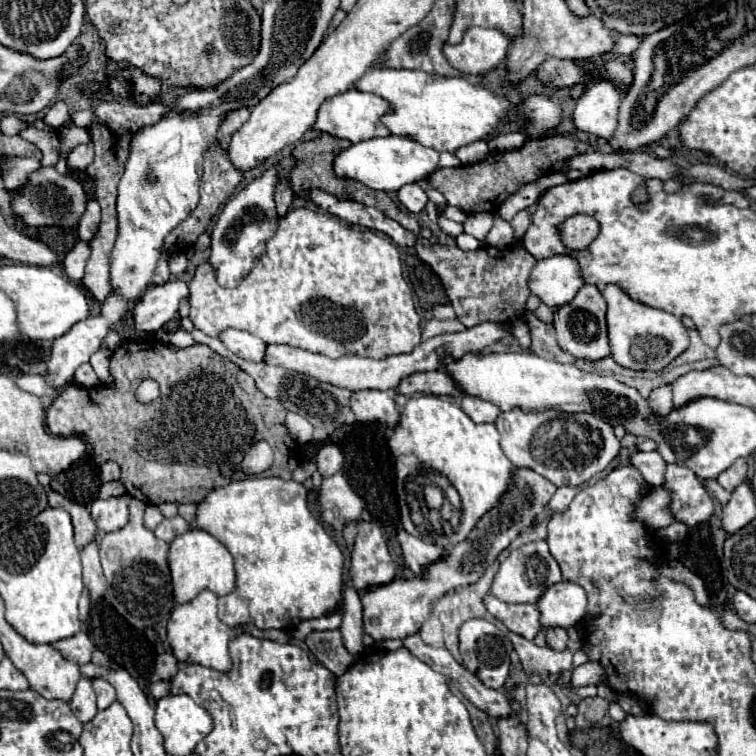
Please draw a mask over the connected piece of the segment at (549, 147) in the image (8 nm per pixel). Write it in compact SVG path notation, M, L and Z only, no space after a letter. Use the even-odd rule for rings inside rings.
M551 136L541 142L527 142L517 150L491 152L483 162L457 168L441 168L431 174L431 184L447 198L447 202L467 214L495 212L507 196L511 196L521 184L535 182L551 172L553 162L575 156L575 140L571 136Z

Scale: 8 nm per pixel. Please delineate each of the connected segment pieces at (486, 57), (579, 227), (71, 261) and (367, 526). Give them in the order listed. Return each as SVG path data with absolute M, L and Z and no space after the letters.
M469 28L459 44L445 44L443 54L455 70L485 76L505 60L509 44L511 40L499 30Z
M579 214L579 216L567 218L561 224L561 238L563 238L563 244L571 250L585 250L595 240L599 230L601 226L595 218Z
M77 242L75 248L63 260L63 270L65 270L69 280L79 282L83 278L83 268L85 268L87 258L89 258L89 246L87 246L87 242Z
M359 520L357 528L359 528L359 534L357 534L357 540L355 540L351 566L349 566L353 586L355 588L373 588L375 584L379 584L379 586L389 584L393 580L393 576L395 576L395 562L393 562L393 558L391 558L391 554L387 550L385 536L381 534L379 526L373 524L373 522Z

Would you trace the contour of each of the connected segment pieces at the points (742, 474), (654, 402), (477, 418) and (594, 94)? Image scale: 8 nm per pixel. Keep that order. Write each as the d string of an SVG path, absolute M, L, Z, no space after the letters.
M739 458L731 468L727 468L725 472L719 474L717 482L727 490L727 492L733 492L739 484L743 484L747 480L747 460L745 458Z
M661 386L661 388L655 388L649 396L649 408L653 410L653 414L669 414L669 410L673 408L671 404L671 386Z
M463 396L463 402L461 402L461 408L463 412L473 420L473 422L487 422L487 424L493 424L497 420L497 416L501 414L501 410L495 406L495 404L489 404L481 398L475 398L475 396Z
M595 82L589 86L575 106L573 122L579 130L611 138L613 130L617 128L617 114L619 114L621 96L611 82Z

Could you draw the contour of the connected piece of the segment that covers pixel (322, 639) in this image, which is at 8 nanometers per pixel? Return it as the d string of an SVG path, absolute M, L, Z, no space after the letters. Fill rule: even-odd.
M339 630L311 632L305 638L305 644L315 654L315 658L335 676L341 676L355 662L355 656L345 650Z

